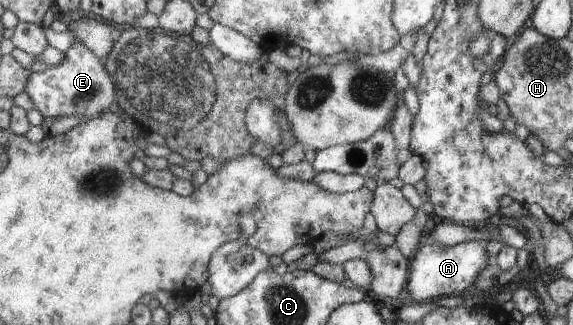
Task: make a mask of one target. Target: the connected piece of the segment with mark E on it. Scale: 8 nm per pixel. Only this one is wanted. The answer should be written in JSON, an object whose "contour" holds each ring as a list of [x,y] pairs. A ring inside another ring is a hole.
{"contour":[[[74,34],[74,44],[64,52],[64,59],[57,66],[28,77],[24,92],[34,102],[35,109],[43,118],[76,117],[93,119],[106,112],[116,102],[115,81],[108,72],[104,61],[98,57]]]}

